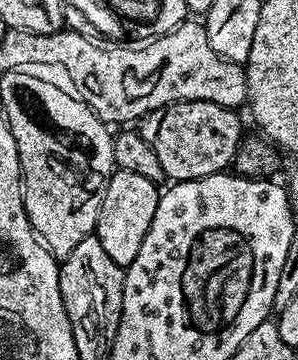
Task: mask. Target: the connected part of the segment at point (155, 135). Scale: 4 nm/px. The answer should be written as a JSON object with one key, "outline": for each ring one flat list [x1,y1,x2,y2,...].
{"outline":[[174,101,141,118,140,132,156,155,160,155,160,163,171,182,198,181,229,170,238,156,243,144,242,121,234,116,238,115,211,101]]}

